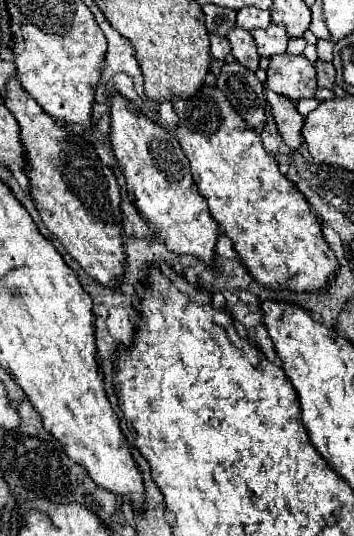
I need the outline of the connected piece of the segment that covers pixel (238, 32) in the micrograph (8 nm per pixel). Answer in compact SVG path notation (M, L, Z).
M236 27L234 31L230 31L228 41L230 41L230 47L232 47L234 59L236 59L240 65L244 65L246 69L256 71L260 57L258 57L258 53L256 53L256 45L254 45L254 39L252 39L250 31L244 31L244 29Z

